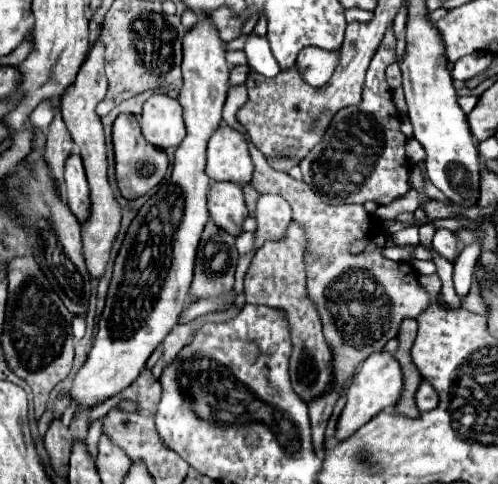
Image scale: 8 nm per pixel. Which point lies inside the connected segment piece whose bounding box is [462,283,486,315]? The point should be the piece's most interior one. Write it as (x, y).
(473, 302)

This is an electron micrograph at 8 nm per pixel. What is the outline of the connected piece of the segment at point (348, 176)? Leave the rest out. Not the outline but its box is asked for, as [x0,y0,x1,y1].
[298,27,410,205]

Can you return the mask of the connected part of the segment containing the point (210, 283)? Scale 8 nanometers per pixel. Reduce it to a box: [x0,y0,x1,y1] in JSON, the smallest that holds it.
[190,221,238,299]

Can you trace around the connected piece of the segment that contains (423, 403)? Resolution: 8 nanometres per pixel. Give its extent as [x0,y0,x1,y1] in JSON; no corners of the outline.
[416,381,438,411]

